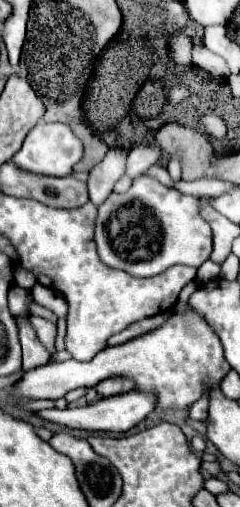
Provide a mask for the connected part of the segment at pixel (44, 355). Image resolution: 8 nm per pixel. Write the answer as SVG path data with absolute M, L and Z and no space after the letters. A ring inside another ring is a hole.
M30 314L16 316L18 326L20 326L20 344L22 344L22 356L24 356L24 370L32 370L32 368L42 366L50 360L48 350L36 338L36 332L30 326L28 318L30 318Z

